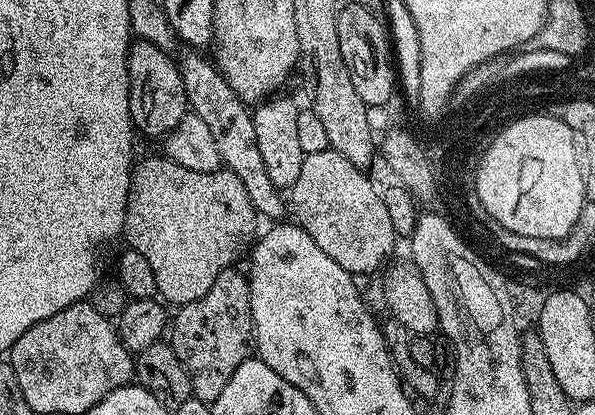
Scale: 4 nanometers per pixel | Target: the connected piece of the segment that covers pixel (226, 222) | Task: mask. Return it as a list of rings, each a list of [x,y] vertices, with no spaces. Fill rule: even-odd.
[[[165,155],[147,157],[131,171],[131,186],[127,196],[127,210],[123,224],[123,237],[130,248],[145,255],[157,279],[158,296],[172,306],[188,305],[209,287],[221,271],[232,268],[239,256],[246,254],[256,240],[255,219],[257,212],[241,179],[230,169],[220,167],[213,171],[189,171],[173,163]]]

